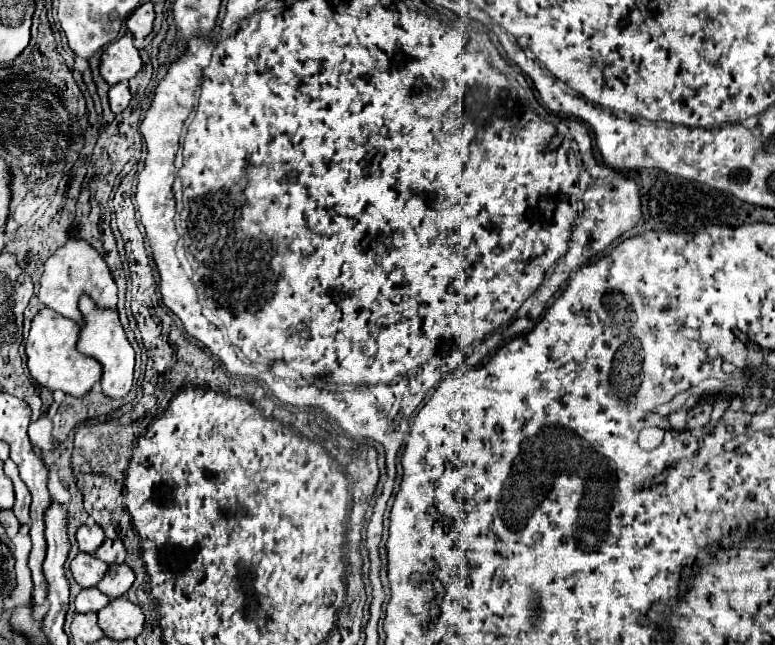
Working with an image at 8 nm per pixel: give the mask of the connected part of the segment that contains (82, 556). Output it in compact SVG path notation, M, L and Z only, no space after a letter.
M79 553L71 561L71 573L81 587L95 587L99 579L103 579L107 567L109 567L107 563L95 559L95 555L91 553Z

